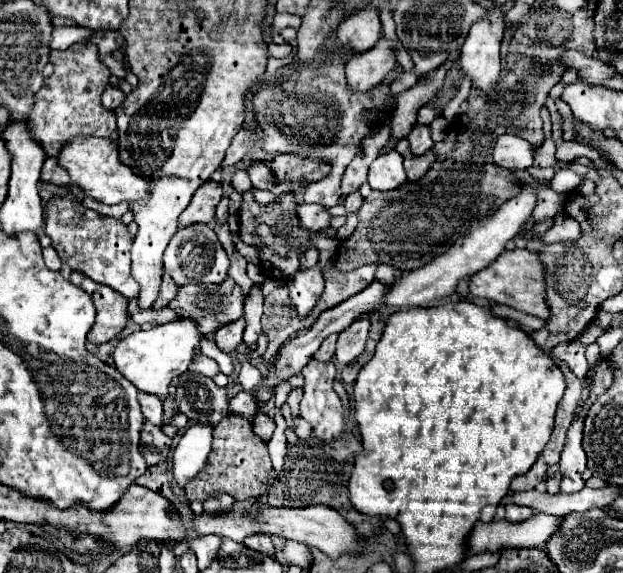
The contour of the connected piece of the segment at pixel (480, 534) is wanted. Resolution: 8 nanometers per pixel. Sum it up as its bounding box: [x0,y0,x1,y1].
[468,513,560,555]

